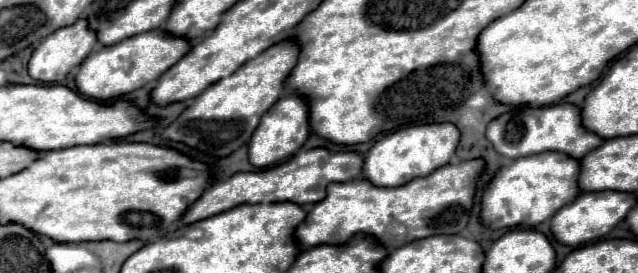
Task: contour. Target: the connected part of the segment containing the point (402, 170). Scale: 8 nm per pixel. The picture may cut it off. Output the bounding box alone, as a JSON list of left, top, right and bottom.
[363,124,459,186]

